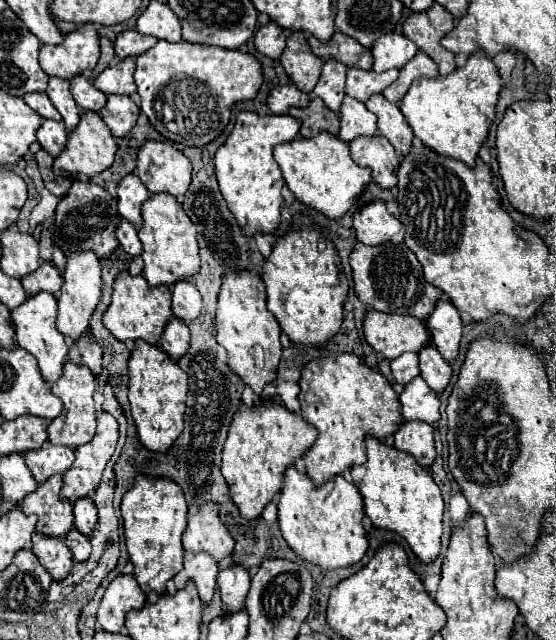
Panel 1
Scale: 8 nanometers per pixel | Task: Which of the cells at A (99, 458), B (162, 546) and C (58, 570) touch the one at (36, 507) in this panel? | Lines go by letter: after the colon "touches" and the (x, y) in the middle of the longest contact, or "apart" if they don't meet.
A: touches (60, 492)
B: apart
C: touches (48, 535)

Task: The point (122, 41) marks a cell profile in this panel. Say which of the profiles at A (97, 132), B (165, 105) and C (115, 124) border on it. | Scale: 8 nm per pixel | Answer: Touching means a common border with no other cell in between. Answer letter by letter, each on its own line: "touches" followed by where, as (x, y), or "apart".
A: apart
B: touches (147, 49)
C: apart

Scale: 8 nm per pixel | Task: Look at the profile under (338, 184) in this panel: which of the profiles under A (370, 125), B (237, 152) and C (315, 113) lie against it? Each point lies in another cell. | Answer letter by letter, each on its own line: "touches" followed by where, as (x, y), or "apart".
A: touches (341, 140)
B: touches (276, 160)
C: touches (318, 133)

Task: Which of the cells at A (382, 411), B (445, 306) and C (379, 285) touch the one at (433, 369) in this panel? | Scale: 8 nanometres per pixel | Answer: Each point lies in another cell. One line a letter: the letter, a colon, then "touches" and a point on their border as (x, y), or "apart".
A: apart
B: touches (440, 353)
C: apart

